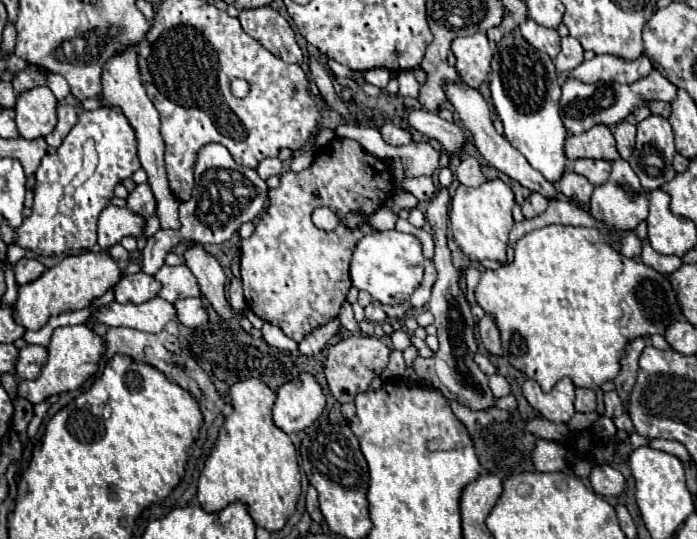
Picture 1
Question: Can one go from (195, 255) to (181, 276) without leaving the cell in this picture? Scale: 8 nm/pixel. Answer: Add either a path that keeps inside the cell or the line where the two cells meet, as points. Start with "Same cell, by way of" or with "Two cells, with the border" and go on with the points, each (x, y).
Two cells, with the border (185, 263), (186, 266), (188, 266), (188, 268), (192, 270), (192, 272), (196, 275), (196, 278), (200, 283), (201, 297)

